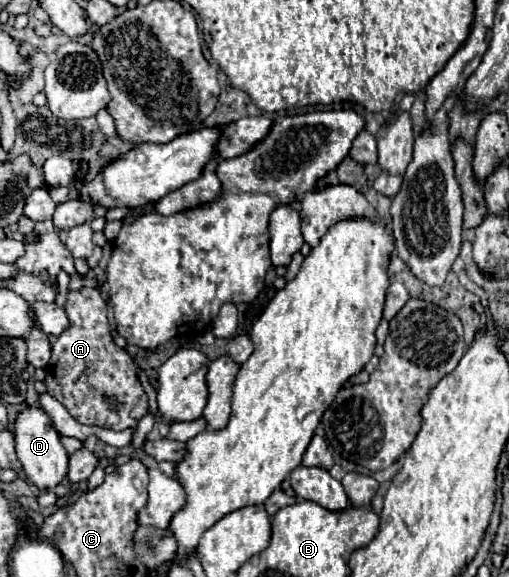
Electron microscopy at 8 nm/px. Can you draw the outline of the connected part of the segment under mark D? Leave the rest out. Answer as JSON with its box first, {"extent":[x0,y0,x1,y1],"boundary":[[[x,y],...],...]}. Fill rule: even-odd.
{"extent":[16,408,68,490],"boundary":[[[26,408],[18,414],[16,420],[16,454],[22,462],[26,478],[38,486],[40,490],[48,490],[58,486],[68,472],[68,452],[60,444],[60,434],[50,424],[50,418],[42,408]]]}

